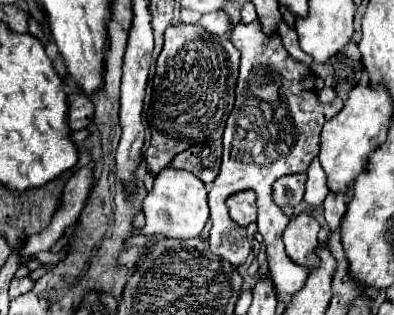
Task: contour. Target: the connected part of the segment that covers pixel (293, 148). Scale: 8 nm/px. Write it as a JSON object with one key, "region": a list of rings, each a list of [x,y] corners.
{"region":[[[258,19],[234,25],[232,43],[240,51],[240,77],[236,85],[236,103],[224,129],[222,167],[208,193],[210,219],[214,223],[210,231],[210,251],[230,261],[234,267],[246,261],[251,243],[245,227],[236,225],[228,217],[226,199],[238,191],[252,189],[257,195],[258,231],[268,247],[274,287],[278,293],[296,293],[304,285],[308,273],[298,263],[290,261],[284,251],[282,233],[290,220],[272,199],[272,185],[282,175],[308,171],[310,161],[318,155],[322,125],[342,109],[344,101],[336,97],[330,103],[320,103],[310,67],[288,55],[278,33],[262,33]]]}

